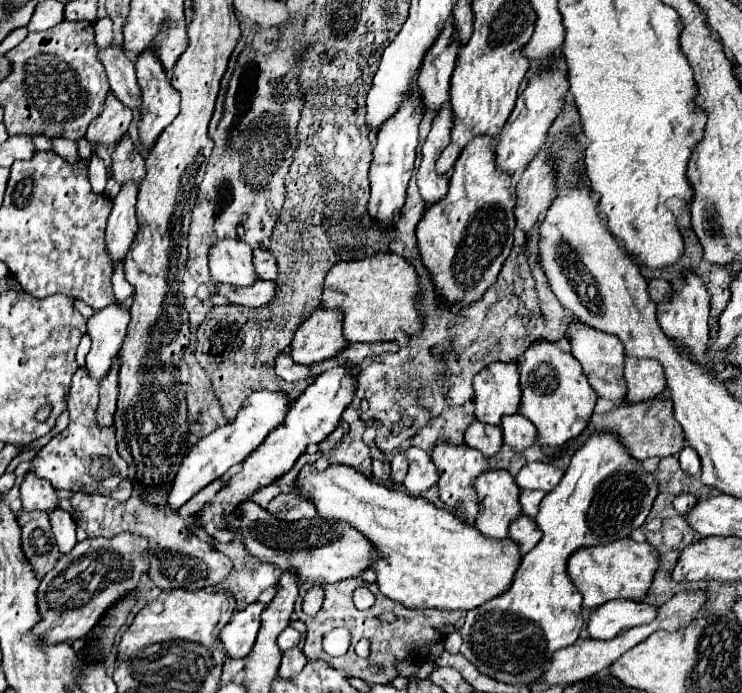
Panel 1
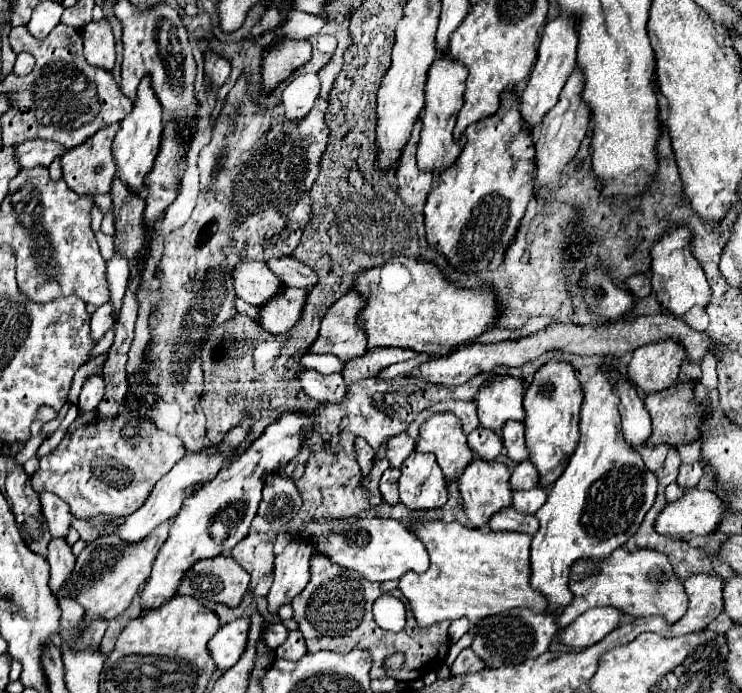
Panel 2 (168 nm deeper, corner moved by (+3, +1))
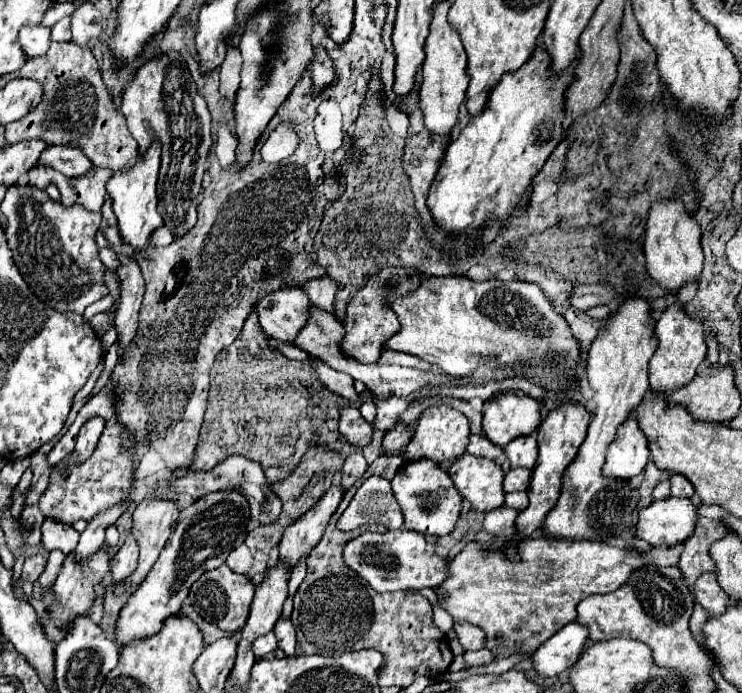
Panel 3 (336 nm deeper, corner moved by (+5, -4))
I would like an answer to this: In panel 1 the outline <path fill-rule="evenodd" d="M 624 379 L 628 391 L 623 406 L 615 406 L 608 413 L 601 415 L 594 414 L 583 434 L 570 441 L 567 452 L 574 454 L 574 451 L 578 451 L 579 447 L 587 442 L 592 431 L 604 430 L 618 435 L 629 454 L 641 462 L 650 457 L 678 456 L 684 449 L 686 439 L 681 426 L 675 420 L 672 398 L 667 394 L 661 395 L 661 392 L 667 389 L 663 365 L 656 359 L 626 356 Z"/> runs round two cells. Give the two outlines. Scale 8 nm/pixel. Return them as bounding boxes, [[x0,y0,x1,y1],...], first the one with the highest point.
[[624,356,667,404],[567,394,686,462]]

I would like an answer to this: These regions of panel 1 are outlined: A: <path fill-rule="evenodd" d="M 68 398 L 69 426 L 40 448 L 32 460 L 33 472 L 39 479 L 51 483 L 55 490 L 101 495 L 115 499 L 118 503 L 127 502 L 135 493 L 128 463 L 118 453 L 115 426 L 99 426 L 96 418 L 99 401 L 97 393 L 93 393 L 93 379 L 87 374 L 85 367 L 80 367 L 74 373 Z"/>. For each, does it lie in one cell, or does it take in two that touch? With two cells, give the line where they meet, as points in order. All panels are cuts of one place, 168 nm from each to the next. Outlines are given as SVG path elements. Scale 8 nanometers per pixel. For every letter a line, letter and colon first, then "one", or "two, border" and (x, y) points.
A: one

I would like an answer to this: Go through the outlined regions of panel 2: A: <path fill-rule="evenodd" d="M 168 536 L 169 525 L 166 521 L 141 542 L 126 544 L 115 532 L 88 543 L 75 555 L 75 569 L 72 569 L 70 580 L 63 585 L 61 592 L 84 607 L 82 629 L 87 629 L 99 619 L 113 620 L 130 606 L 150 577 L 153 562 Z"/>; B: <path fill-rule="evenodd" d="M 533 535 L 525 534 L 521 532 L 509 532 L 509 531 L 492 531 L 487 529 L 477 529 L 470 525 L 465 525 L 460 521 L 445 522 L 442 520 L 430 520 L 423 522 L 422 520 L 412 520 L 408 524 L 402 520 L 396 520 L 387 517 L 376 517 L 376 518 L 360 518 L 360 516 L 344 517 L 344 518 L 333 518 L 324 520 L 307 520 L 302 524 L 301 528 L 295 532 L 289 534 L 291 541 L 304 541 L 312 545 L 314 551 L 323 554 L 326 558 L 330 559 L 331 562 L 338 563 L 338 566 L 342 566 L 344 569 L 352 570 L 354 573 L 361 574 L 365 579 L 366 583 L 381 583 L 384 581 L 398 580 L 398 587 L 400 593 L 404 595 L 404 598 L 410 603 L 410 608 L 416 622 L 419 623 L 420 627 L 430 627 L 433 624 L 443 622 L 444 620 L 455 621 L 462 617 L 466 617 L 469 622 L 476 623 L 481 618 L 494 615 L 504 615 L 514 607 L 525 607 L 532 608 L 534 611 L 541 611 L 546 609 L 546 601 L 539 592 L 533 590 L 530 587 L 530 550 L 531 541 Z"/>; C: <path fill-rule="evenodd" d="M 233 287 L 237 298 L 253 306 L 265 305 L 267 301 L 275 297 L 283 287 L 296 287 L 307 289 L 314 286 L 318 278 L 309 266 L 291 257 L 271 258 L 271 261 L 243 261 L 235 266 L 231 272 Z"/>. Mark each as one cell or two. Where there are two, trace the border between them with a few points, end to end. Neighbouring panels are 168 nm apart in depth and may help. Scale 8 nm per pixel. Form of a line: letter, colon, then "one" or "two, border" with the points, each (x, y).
A: one
B: two, border (408, 524), (410, 530), (425, 547), (429, 565), (421, 573), (408, 570), (398, 580)
C: two, border (265, 262), (267, 267), (282, 282), (283, 286)

